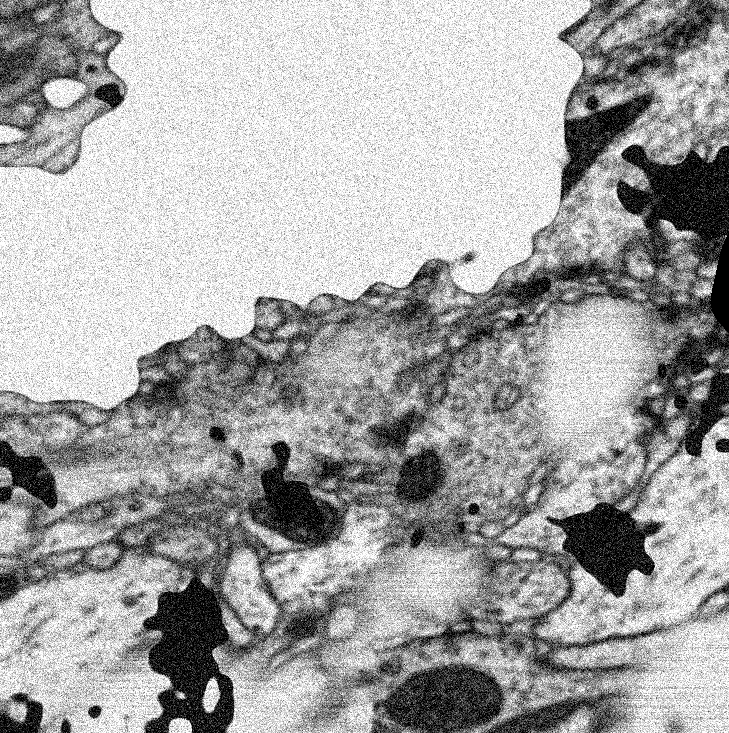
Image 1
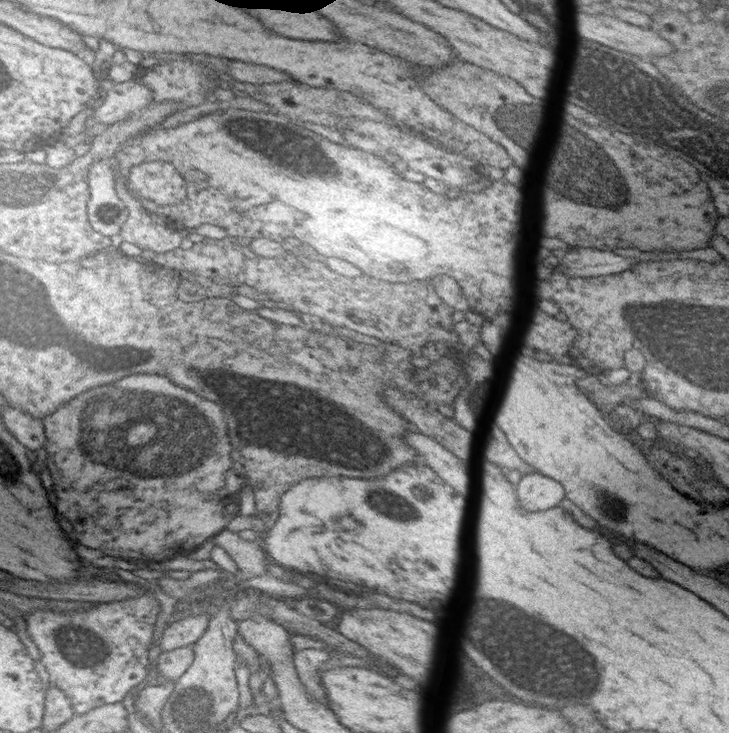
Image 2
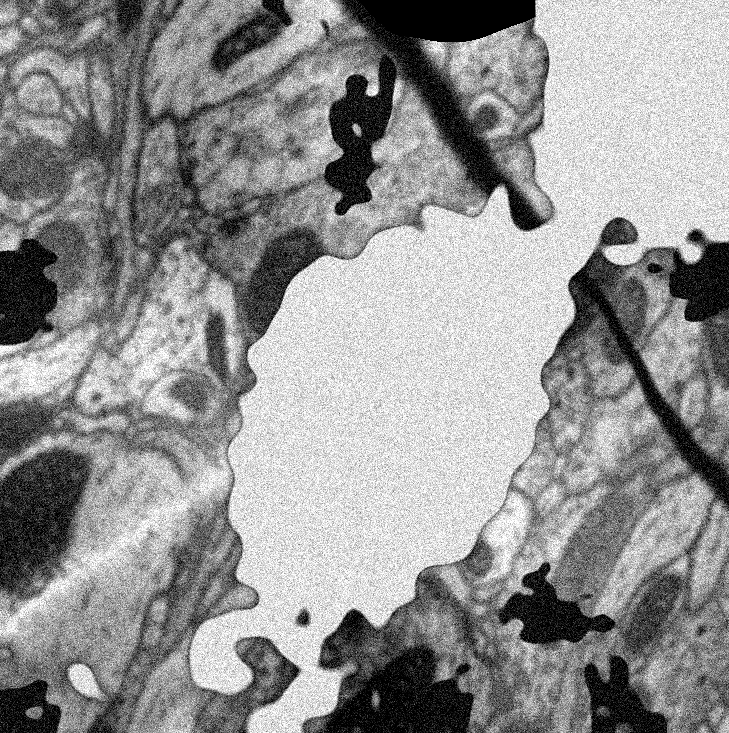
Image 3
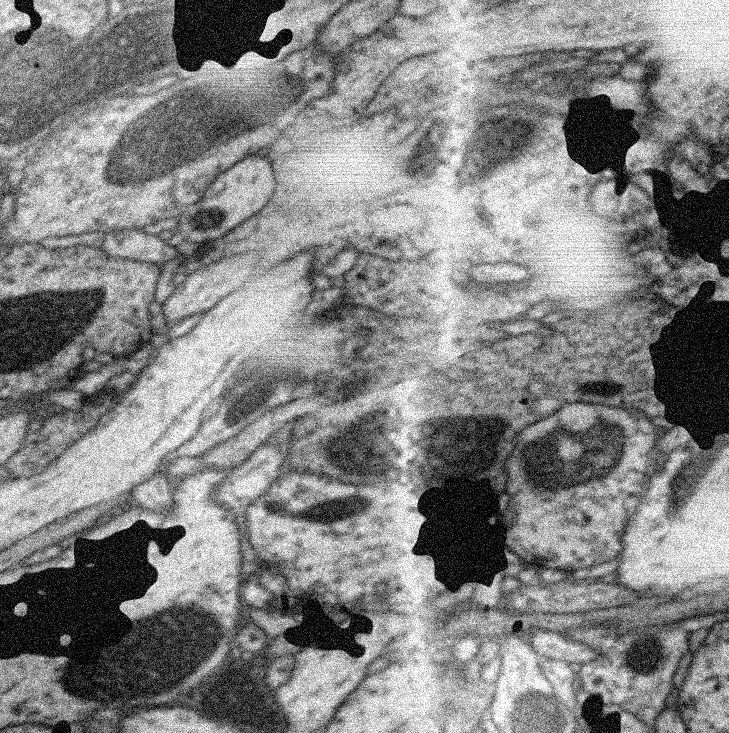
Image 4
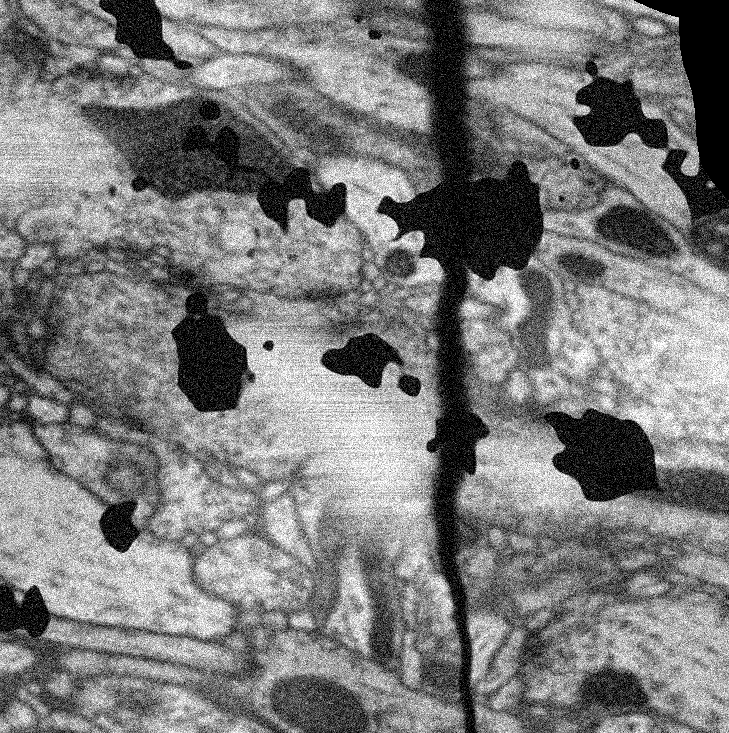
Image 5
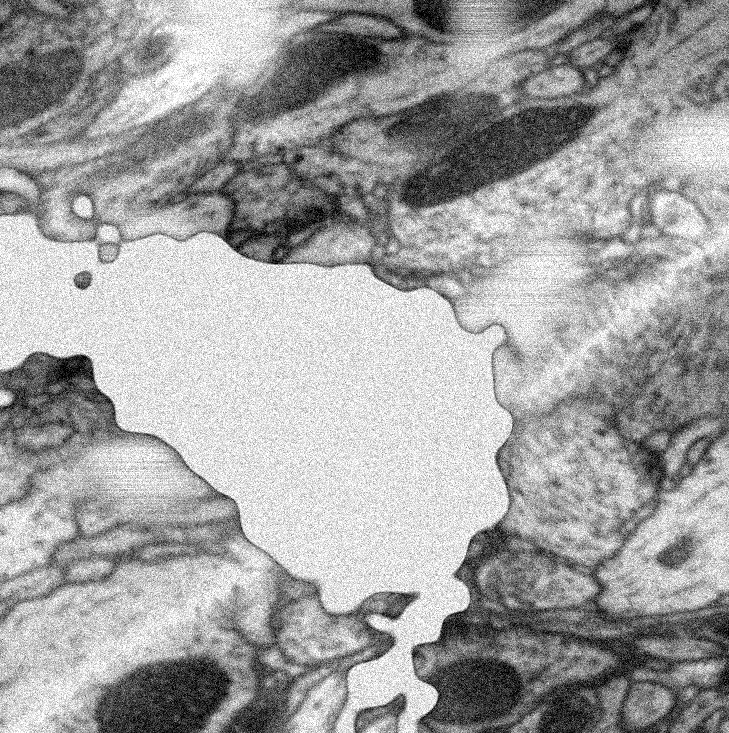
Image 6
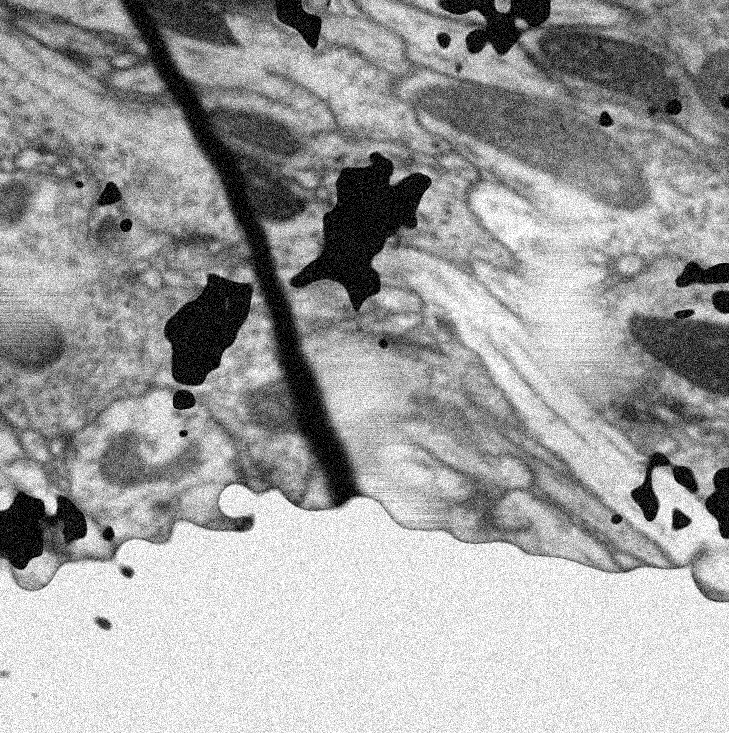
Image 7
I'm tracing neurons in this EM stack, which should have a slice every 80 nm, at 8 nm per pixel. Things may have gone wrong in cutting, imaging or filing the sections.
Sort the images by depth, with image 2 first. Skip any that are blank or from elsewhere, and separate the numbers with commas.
2, 4, 7, 3, 6, 1, 5

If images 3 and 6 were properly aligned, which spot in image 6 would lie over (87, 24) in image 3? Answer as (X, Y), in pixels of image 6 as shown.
(720, 660)

